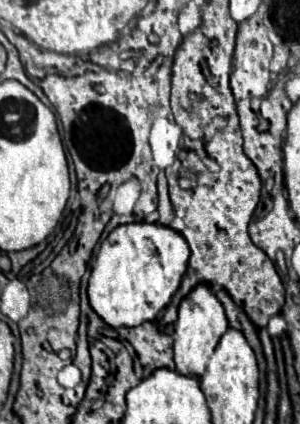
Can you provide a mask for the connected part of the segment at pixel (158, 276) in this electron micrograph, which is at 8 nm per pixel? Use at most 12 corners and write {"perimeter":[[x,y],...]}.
{"perimeter":[[117,226],[87,296],[111,328],[155,320],[187,270],[185,238]]}

